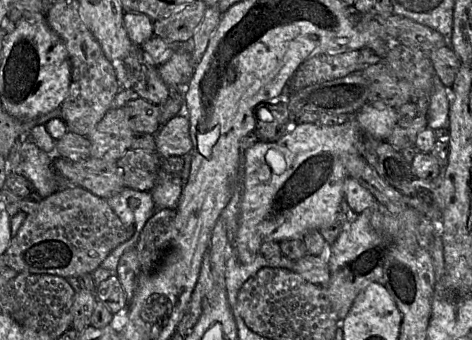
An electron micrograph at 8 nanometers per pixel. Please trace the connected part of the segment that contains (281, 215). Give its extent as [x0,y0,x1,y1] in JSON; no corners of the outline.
[231,103,396,262]

